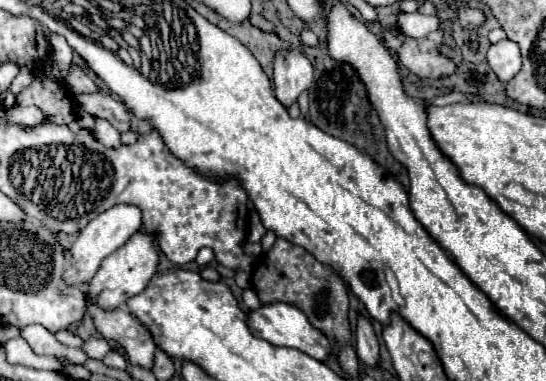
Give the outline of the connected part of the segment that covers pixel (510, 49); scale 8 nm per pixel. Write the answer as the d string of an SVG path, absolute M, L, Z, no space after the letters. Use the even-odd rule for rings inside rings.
M503 38L497 44L489 46L489 50L487 50L487 62L493 68L493 72L499 76L499 80L507 82L521 68L519 46L513 40Z

